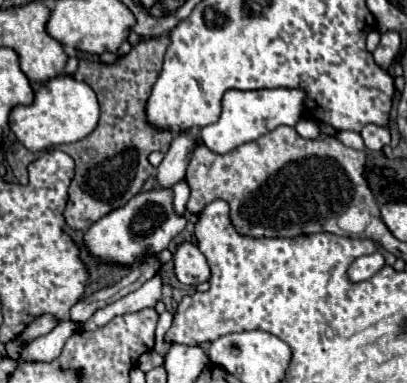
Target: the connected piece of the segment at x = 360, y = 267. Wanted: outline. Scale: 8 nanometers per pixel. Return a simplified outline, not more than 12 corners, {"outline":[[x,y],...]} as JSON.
{"outline":[[380,252],[360,256],[348,268],[352,282],[372,278],[382,266]]}

